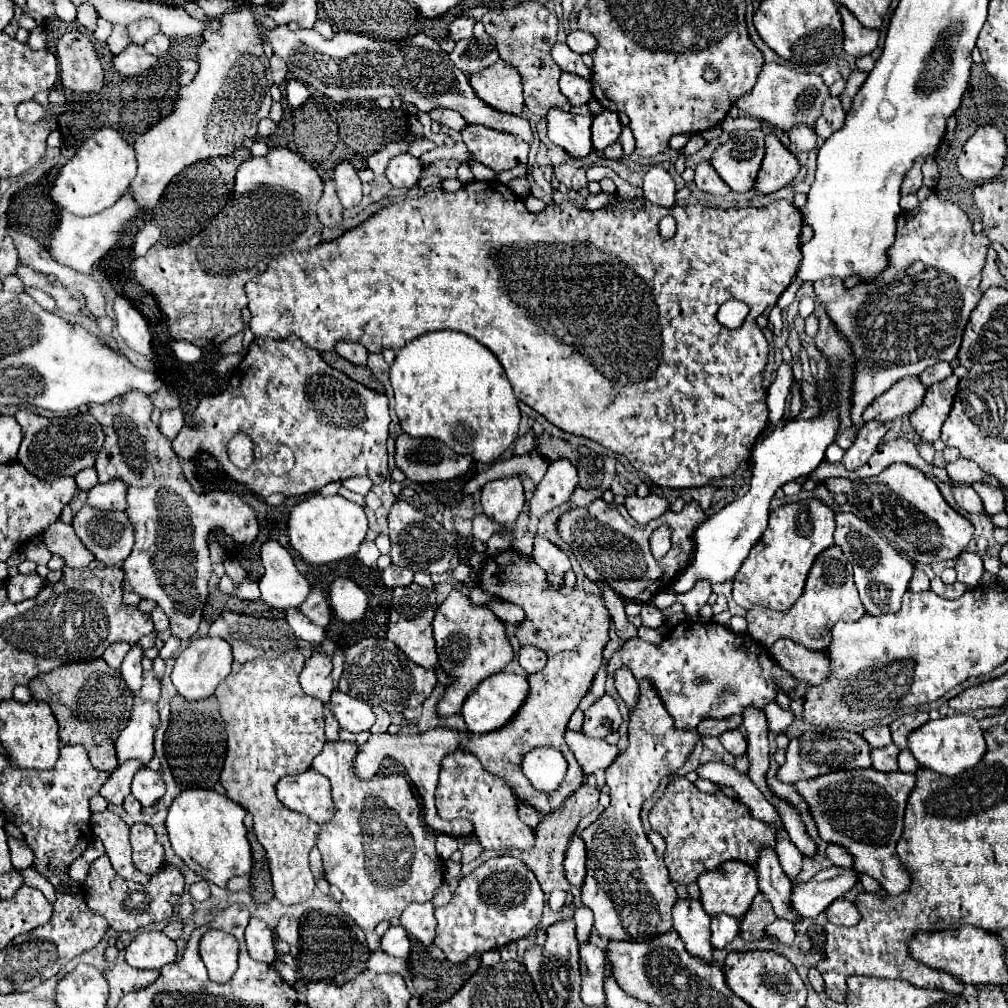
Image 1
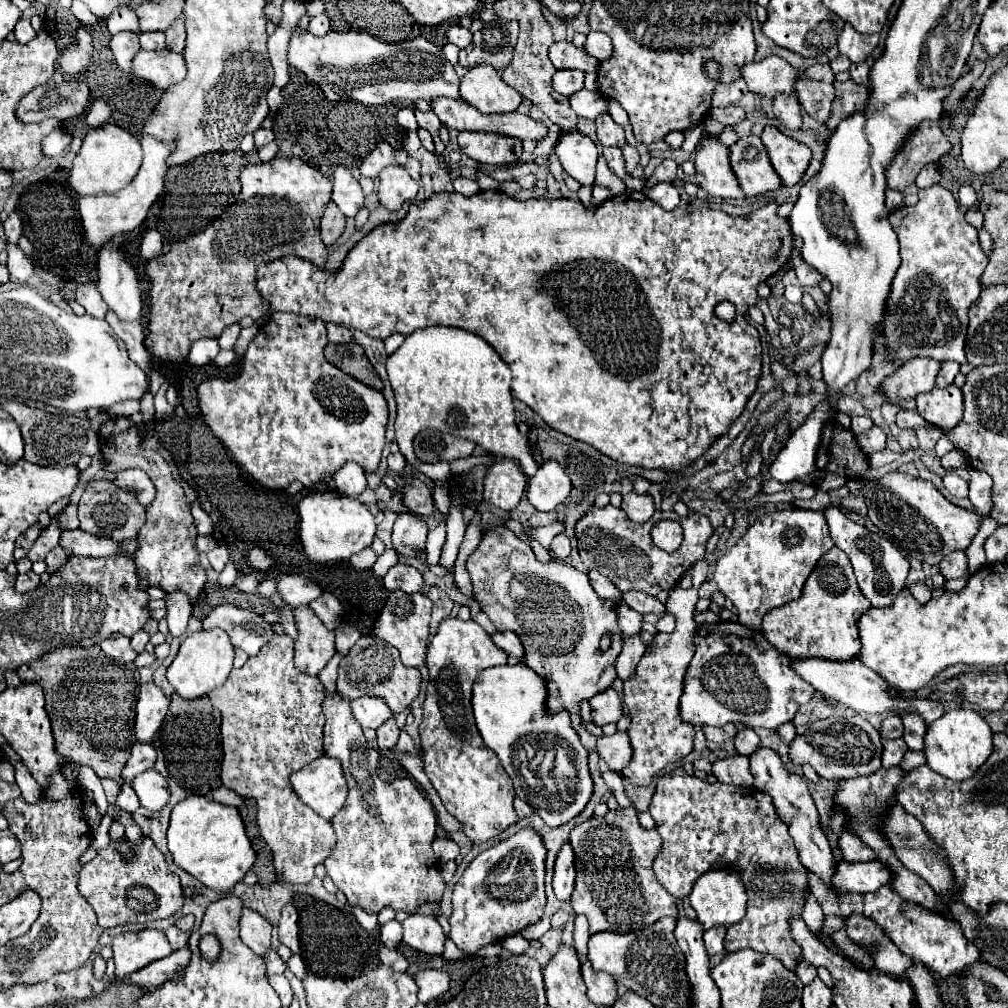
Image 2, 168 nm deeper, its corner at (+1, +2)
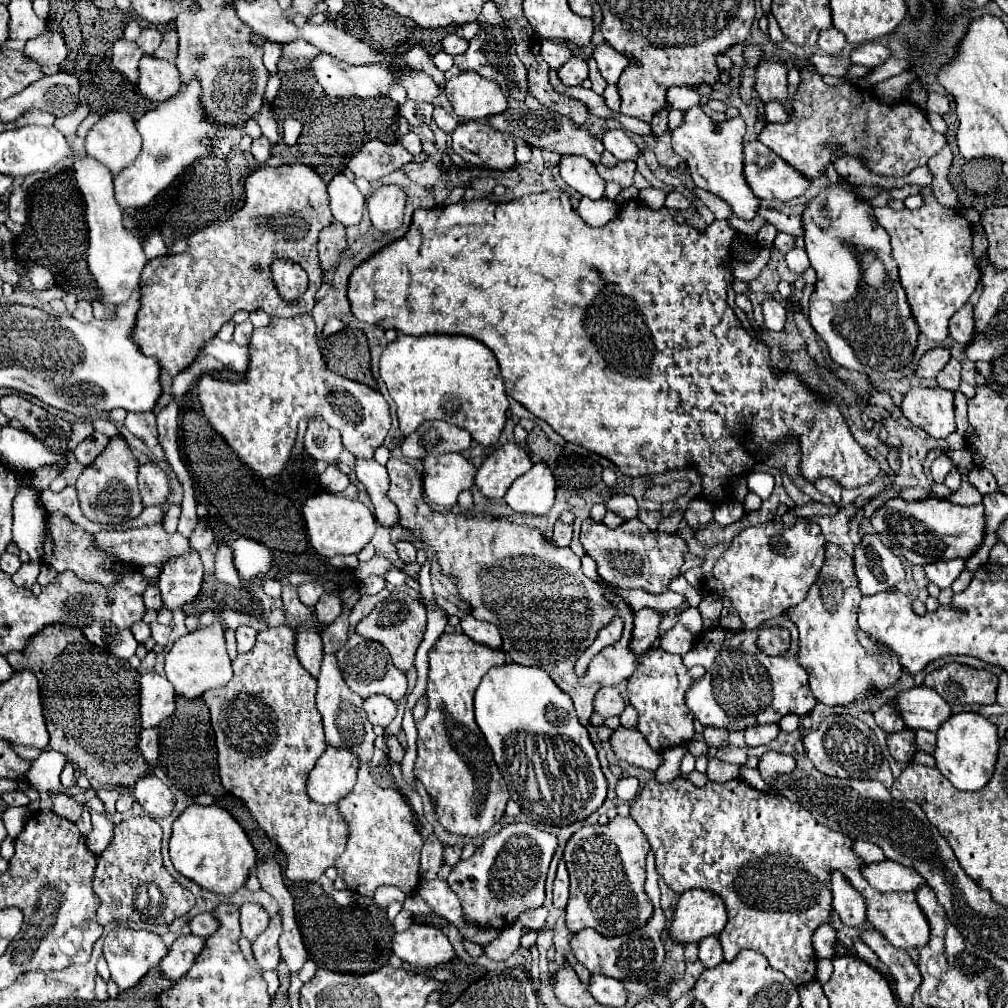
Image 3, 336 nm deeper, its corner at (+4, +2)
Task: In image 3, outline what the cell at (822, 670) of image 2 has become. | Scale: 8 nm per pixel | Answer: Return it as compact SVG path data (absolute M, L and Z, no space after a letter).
M926 686L896 694L896 702L906 726L914 730L922 728L936 732L952 716L952 708L944 702L944 698Z

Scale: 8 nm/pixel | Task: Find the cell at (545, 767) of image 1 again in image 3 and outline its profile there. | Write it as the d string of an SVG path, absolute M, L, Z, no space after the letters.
M504 664L488 670L476 690L474 708L476 708L476 722L494 754L500 774L506 780L510 798L522 808L522 814L526 814L532 822L550 824L550 826L568 826L588 818L604 804L608 782L600 768L600 760L588 736L588 730L580 724L568 694L562 694L562 690L552 682L552 678L542 668Z

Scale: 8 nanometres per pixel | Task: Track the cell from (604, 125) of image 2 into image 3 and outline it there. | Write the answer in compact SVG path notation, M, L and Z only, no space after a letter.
M608 130L602 138L608 152L614 154L616 160L632 160L636 162L640 156L640 148L624 130Z

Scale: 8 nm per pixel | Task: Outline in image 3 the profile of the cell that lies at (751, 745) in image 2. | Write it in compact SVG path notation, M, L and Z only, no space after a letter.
M758 724L758 726L750 726L744 734L746 734L746 744L748 746L762 746L762 744L770 744L780 732L778 724Z

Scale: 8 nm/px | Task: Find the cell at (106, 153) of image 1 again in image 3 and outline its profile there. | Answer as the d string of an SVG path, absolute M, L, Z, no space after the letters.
M126 110L106 112L86 136L86 154L120 174L140 154L140 134Z

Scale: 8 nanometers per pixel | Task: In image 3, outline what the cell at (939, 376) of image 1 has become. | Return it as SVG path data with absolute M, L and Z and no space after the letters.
M952 358L946 364L946 368L938 374L938 378L936 378L938 386L944 390L950 390L950 392L956 392L960 386L960 368L962 368L962 364L956 358Z

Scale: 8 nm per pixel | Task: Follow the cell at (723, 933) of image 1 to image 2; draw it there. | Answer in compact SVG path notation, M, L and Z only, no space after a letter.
M713 926L713 928L709 928L709 930L703 934L707 952L709 952L711 956L723 952L723 948L725 948L725 934L727 934L727 928L725 928L725 926Z

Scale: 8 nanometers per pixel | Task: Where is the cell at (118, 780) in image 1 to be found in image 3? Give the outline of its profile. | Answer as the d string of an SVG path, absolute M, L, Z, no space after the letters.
M144 728L142 730L140 750L142 750L142 756L146 758L148 764L156 762L156 758L158 758L158 730L156 728Z

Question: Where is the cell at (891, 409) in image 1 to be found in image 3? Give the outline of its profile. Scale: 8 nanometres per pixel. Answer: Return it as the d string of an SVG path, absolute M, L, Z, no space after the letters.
M938 346L938 348L928 350L928 352L922 356L920 364L918 364L916 376L920 376L920 378L936 378L936 374L948 364L950 358L952 358L952 356L950 356L950 350L944 348L944 346Z

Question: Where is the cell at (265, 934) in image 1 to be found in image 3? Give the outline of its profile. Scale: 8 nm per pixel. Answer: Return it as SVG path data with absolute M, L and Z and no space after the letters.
M244 904L244 906L240 906L242 936L246 936L250 942L254 942L254 938L258 934L262 934L262 930L266 930L268 920L270 920L270 916L260 904Z

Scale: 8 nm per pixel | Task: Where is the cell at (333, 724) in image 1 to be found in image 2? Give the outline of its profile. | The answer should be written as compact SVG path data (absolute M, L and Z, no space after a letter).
M335 654L335 658L325 666L323 674L319 676L323 688L325 688L325 694L335 694L335 680L337 680L337 666L341 662L341 656Z

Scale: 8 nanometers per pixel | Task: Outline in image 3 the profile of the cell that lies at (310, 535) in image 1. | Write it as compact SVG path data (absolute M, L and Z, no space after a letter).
M320 492L306 500L302 512L306 520L306 530L310 534L310 542L314 550L324 558L332 558L338 554L358 554L376 532L376 518L370 512L370 508L360 500L352 500L340 494Z

